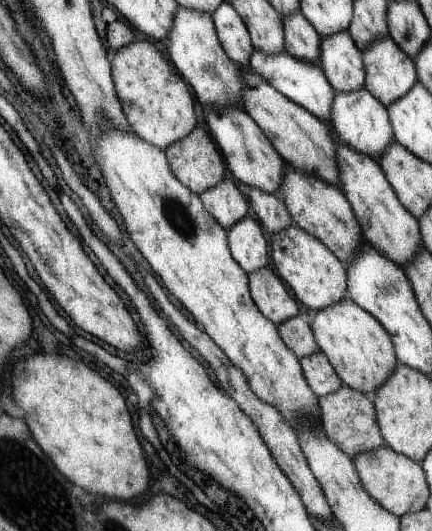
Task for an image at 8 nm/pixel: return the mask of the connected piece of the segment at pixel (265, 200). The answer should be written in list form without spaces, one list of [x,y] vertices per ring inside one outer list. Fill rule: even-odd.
[[[257,188],[249,189],[253,213],[259,215],[260,222],[269,234],[279,234],[293,225],[290,211],[283,199],[277,195],[268,194]]]

